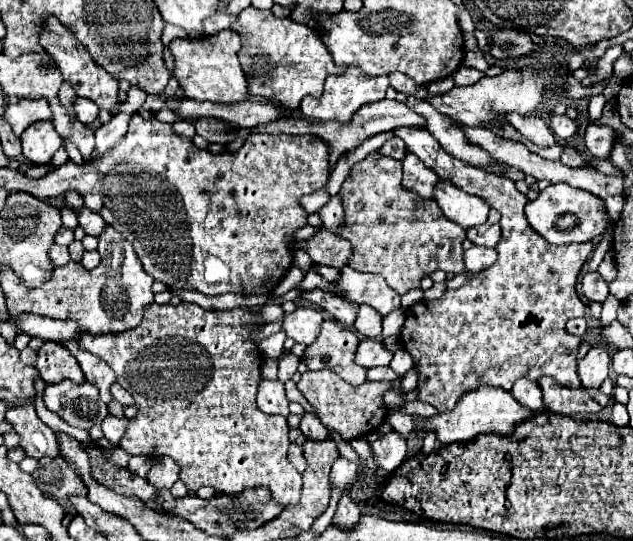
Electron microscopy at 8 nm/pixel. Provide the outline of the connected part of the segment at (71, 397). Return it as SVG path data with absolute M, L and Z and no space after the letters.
M73 381L47 385L43 401L47 409L55 411L63 421L85 431L89 431L93 425L101 425L101 421L107 417L107 405L99 399L97 387L89 381L81 385Z

